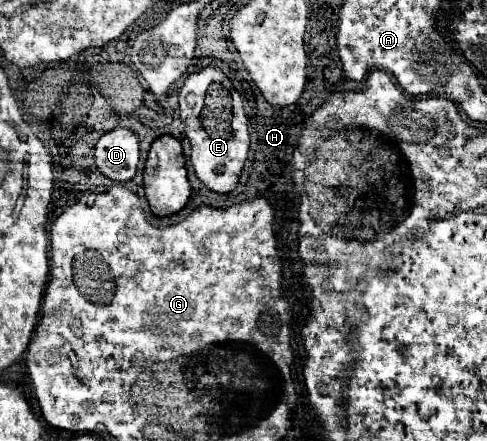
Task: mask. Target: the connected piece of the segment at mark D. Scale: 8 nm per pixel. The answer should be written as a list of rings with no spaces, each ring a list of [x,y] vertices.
[[[129,128],[105,132],[95,144],[95,166],[111,180],[131,180],[139,164],[139,136]]]

